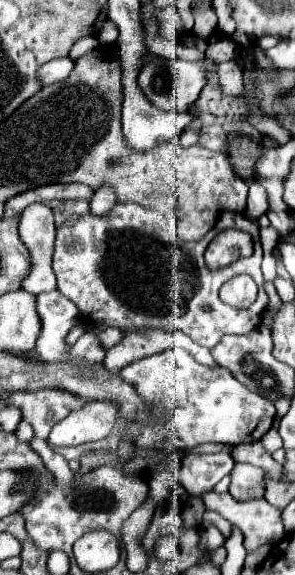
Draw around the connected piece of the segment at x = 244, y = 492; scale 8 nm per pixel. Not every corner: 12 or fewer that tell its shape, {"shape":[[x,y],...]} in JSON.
{"shape":[[235,463],[229,493],[249,501],[265,495],[265,469]]}

